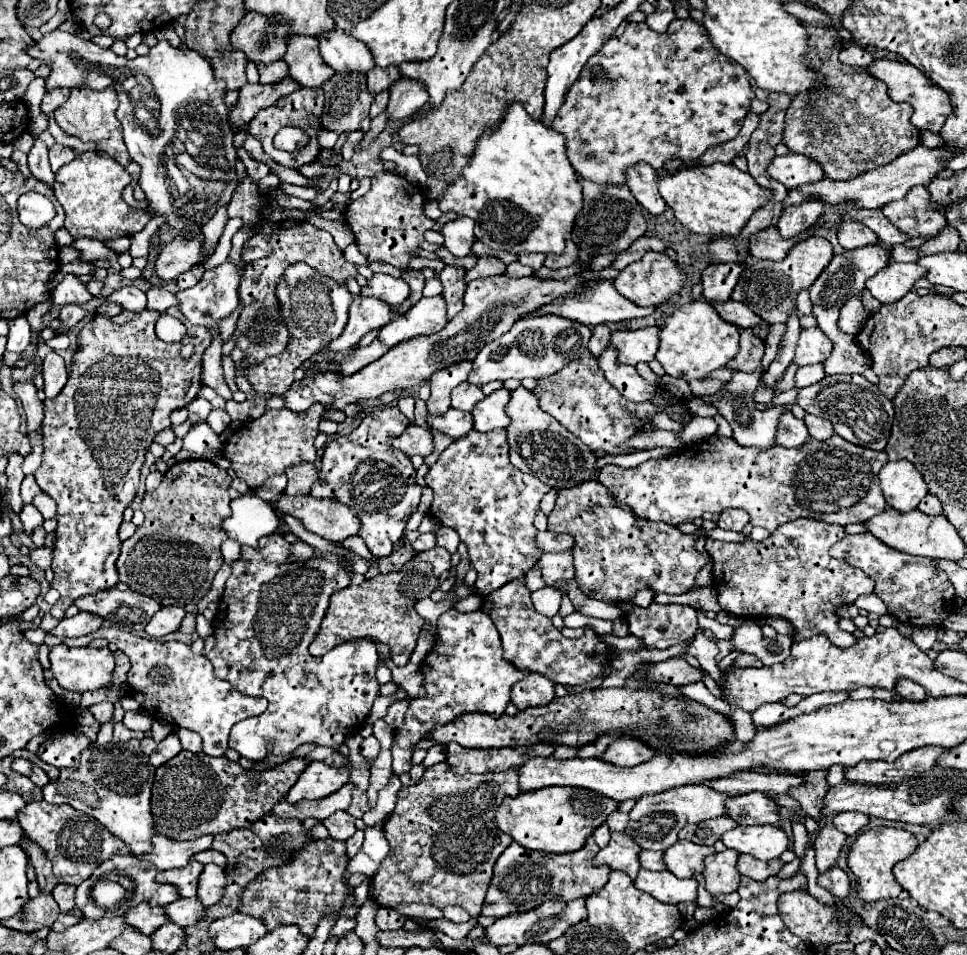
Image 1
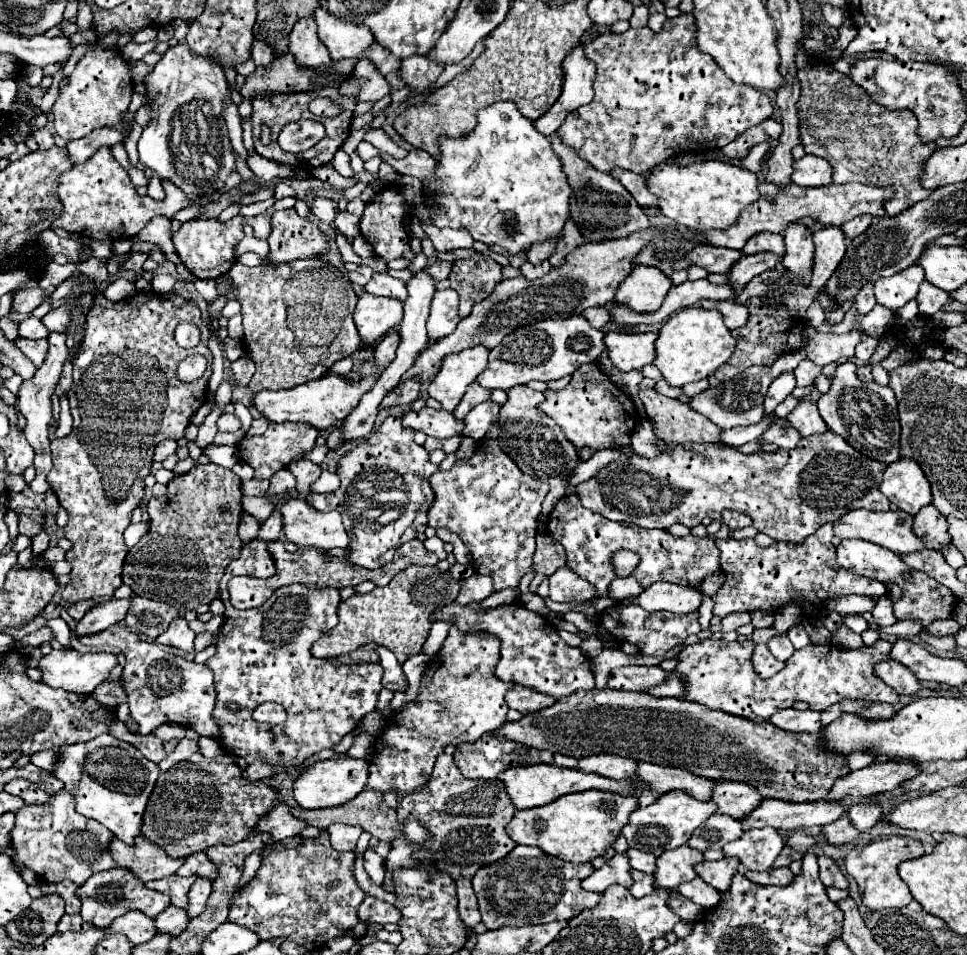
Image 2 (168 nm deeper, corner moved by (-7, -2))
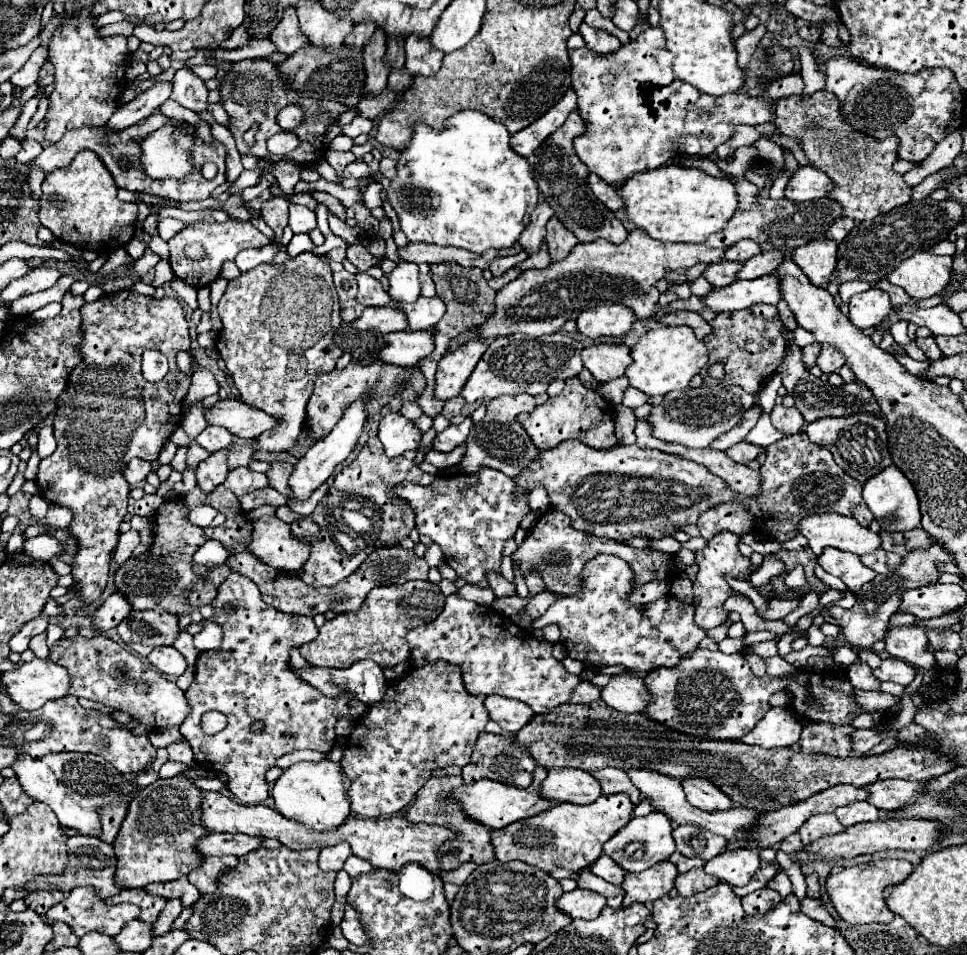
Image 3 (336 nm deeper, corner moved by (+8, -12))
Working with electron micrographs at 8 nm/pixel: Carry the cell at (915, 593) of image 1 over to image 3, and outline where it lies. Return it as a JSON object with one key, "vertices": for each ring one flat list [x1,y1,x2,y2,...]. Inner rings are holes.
{"vertices":[[824,549,824,553,818,557,818,565,830,573,840,577,846,587,854,593,860,591,860,587,876,577,876,573,860,563,858,555,852,555,848,551,840,549]]}

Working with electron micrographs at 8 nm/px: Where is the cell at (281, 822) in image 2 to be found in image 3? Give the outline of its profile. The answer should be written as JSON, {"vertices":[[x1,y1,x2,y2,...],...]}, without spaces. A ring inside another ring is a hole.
{"vertices":[[212,833,196,841,196,851,206,855,234,855,242,857,250,851,260,847,260,837,246,837,246,835,230,835,230,833]]}

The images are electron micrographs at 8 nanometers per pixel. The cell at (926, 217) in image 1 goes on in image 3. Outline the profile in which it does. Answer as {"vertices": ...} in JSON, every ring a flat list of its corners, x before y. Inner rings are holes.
{"vertices":[[818,91,810,99,788,97,780,99,776,105,776,127,782,135,796,139,812,161,814,167,824,171,834,183,834,191,828,193,830,199,840,201,842,213,854,221,874,219,876,215,888,213,894,207,906,205,910,201,912,189,904,183,902,175,894,173,892,165,898,159,898,139,888,137,884,141,876,141,868,135,862,135,848,127,840,117,840,101,836,95,828,91]]}

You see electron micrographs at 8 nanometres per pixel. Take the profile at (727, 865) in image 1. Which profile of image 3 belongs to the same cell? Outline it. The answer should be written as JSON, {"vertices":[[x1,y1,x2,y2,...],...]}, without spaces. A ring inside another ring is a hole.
{"vertices":[[692,869,688,873,682,873,676,877,676,891,682,897,692,897,704,889,710,889,714,885,718,885,720,881,708,873,704,873,704,869]]}

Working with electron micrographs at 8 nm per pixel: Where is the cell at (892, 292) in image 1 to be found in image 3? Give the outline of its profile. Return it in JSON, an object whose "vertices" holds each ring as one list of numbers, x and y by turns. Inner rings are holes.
{"vertices":[[870,287,868,291,858,293,850,299,848,319,858,329,868,329,868,327,876,327,890,313,890,309,892,305,890,305,888,293,876,287]]}

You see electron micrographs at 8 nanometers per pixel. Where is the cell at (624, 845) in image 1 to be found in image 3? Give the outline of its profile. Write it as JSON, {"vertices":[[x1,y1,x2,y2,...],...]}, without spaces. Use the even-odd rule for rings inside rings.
{"vertices":[[574,889,570,893,564,893,560,901,556,901,556,905,562,913,568,913,568,917,572,919,594,919,596,915,600,915,606,901,598,893]]}

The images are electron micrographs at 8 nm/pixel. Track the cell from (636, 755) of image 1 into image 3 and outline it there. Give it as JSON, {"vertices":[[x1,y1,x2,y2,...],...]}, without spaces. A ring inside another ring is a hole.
{"vertices":[[550,769,538,795,552,803,588,805,600,797,600,783,580,769]]}

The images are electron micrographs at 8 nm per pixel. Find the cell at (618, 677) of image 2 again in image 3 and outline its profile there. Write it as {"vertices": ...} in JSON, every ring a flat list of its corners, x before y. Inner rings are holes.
{"vertices":[[582,681,582,683,574,689,574,693,572,693,572,697,570,697,568,703,592,703,592,701,600,699,600,691,602,691,602,689,594,687,592,683]]}

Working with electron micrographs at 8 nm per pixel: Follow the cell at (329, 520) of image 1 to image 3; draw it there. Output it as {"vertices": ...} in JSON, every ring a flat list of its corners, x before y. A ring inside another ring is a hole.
{"vertices":[[262,515,252,523,252,537,246,551,272,569,294,573,310,555,310,545,292,537,290,525,276,515]]}

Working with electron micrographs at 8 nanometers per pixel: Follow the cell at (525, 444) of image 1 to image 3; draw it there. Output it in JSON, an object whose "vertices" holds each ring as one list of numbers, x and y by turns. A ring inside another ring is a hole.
{"vertices":[[502,395,492,399,486,405,486,417,480,423,472,425,472,433,466,441,468,451,464,461,458,465,458,473,476,473,476,469,492,467,506,473,508,477,516,477,522,469,526,469,540,451,536,445,532,445,528,433,524,433,516,421,516,415,522,411,534,411,534,407,536,403,532,395]]}

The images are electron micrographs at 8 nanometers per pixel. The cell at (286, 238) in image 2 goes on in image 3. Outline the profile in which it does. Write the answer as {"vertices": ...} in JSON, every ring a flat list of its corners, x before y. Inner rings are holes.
{"vertices":[[272,197,262,203,260,215,274,229,274,241,280,241,282,231,288,225,288,207,290,207,290,201,284,197]]}

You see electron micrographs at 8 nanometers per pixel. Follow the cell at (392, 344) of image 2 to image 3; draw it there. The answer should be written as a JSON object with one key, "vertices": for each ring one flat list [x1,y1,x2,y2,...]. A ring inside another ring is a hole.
{"vertices":[[428,329,428,333,420,331,388,333,384,335,384,347,380,349,380,359,402,367,412,367,434,351,434,335,436,329]]}

